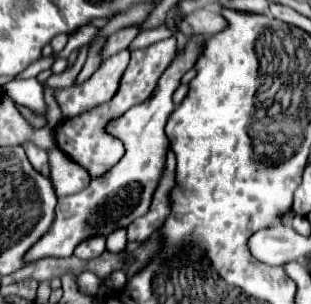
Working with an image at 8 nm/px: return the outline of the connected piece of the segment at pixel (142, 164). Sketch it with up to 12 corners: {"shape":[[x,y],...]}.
{"shape":[[188,41],[148,101],[108,125],[124,157],[58,197],[52,229],[26,253],[70,257],[80,241],[148,213],[166,169],[172,93]]}

